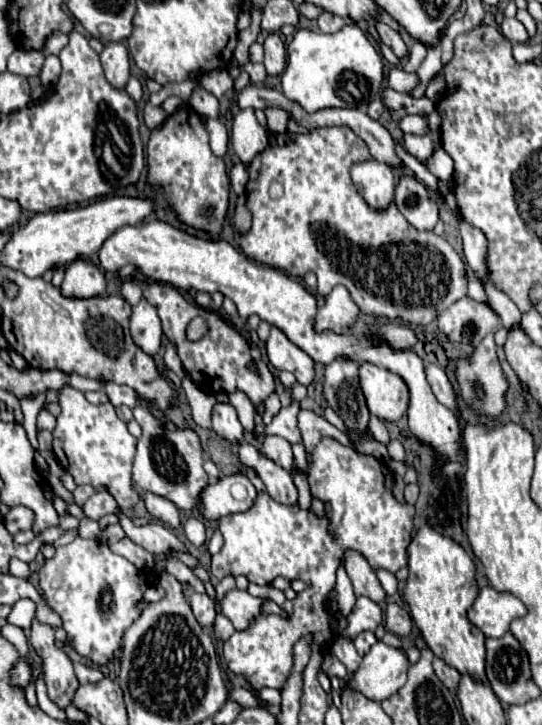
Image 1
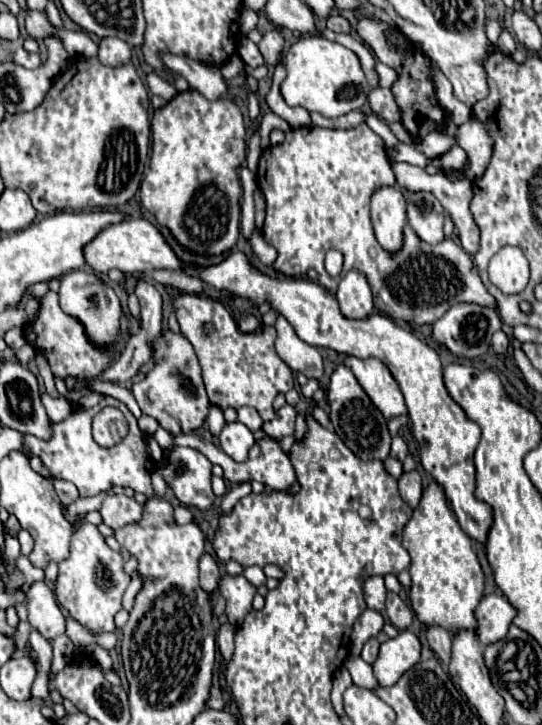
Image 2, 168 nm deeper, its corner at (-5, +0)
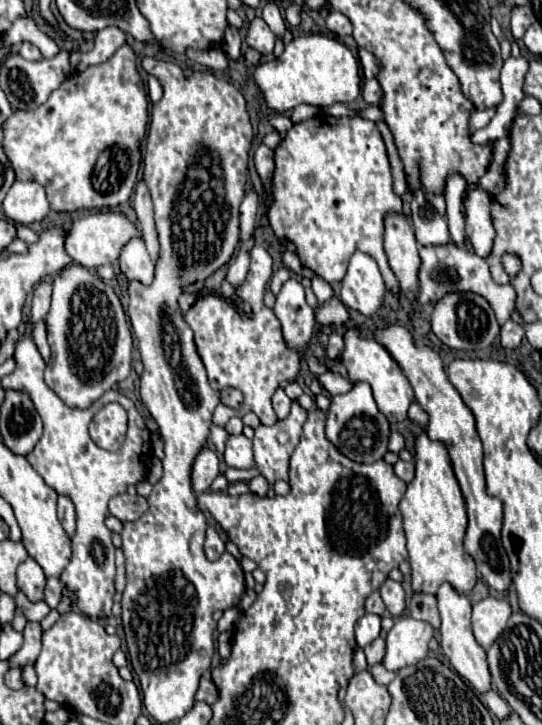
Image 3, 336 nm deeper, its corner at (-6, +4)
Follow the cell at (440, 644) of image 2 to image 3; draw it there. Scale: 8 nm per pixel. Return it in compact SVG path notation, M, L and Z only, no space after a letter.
M413 595L409 603L409 611L411 611L411 617L425 621L435 631L439 631L441 619L439 619L439 609L437 609L437 599L433 595Z

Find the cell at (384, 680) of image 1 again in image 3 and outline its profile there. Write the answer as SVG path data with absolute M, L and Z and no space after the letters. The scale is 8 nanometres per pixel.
M401 615L393 629L387 633L387 653L383 665L387 671L399 671L407 665L415 665L425 659L429 649L427 643L435 635L429 623Z

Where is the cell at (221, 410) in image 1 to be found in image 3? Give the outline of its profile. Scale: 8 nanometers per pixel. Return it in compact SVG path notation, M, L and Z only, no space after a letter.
M229 435L225 445L225 463L235 469L249 469L253 467L253 451L251 439L241 435Z

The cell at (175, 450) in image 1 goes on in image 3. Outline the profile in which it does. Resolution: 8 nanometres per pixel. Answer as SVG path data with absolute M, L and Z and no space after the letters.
M203 447L199 455L195 457L193 469L191 469L191 487L195 493L205 493L213 479L219 475L219 459L213 449Z

